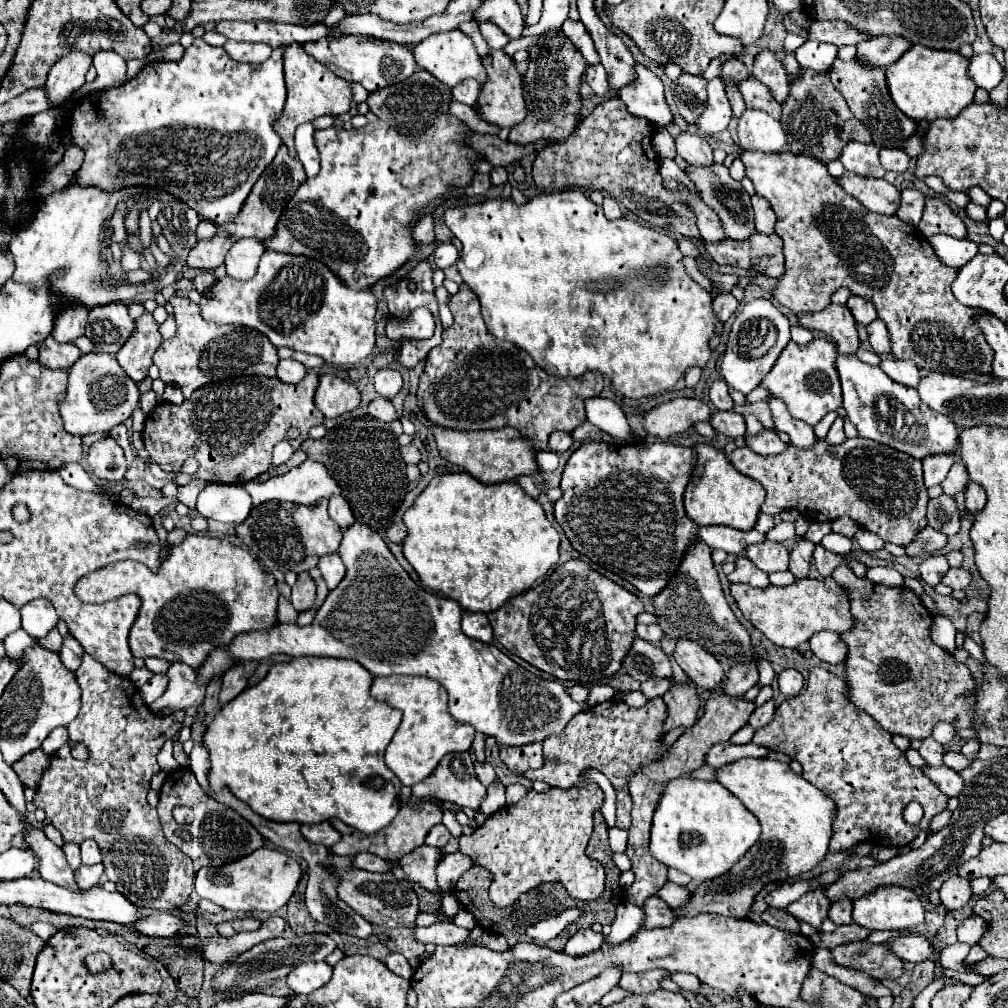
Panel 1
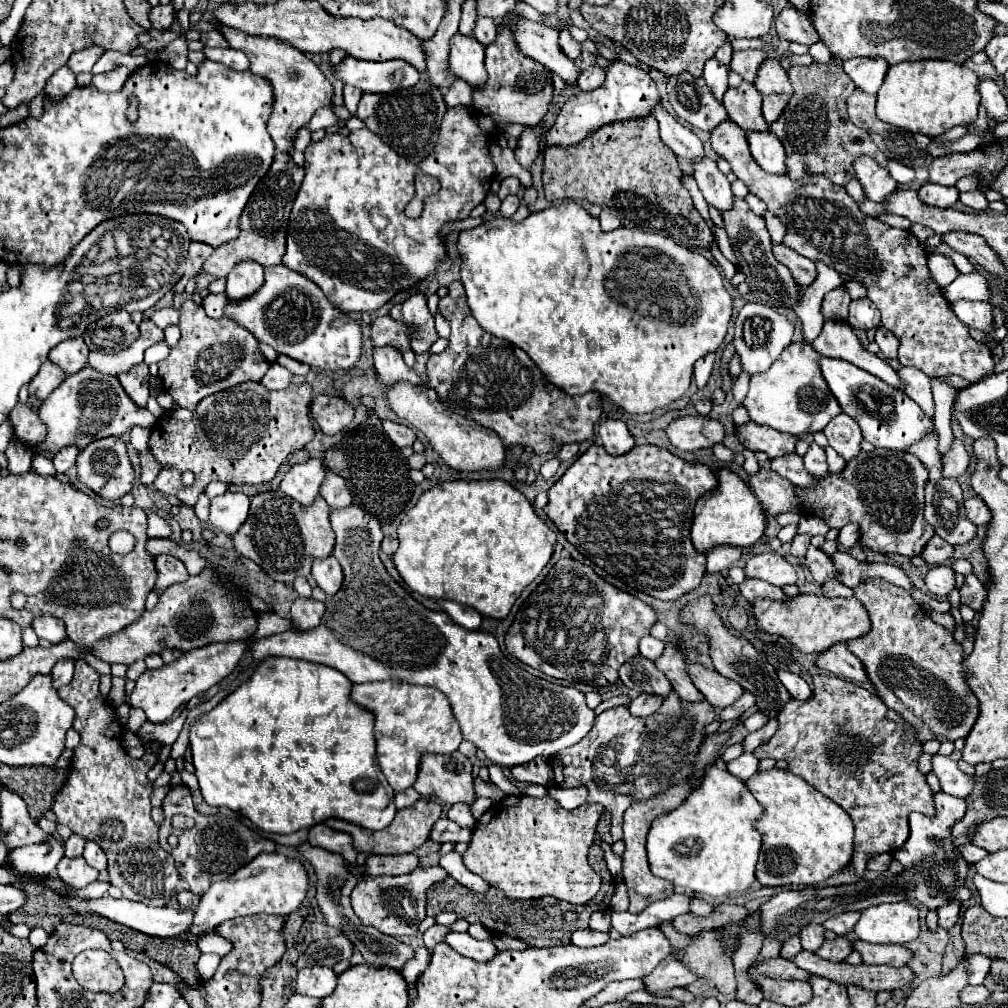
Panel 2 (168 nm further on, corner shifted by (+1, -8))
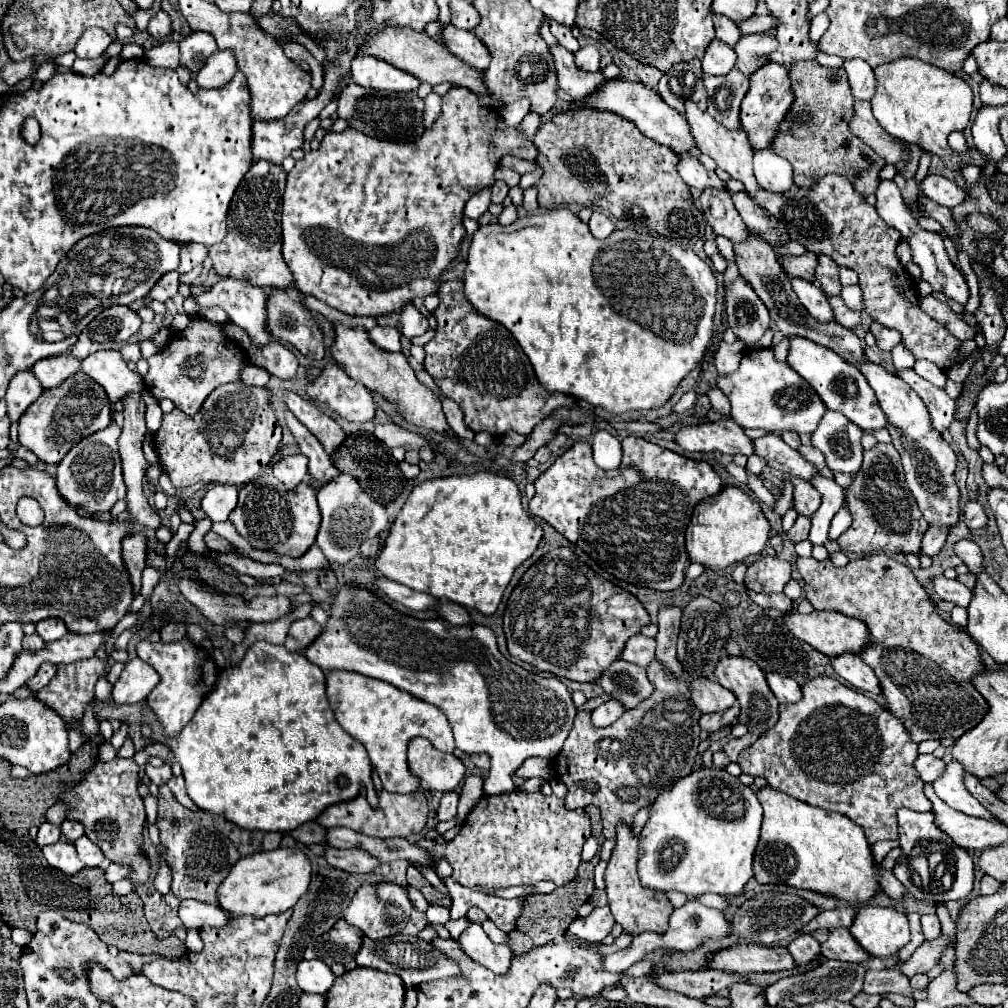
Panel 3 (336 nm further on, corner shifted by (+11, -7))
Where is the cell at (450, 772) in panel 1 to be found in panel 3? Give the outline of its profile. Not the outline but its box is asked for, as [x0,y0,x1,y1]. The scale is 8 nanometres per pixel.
[408,738,464,792]

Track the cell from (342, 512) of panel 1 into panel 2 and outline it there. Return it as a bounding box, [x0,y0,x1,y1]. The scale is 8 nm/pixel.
[320,467,352,507]

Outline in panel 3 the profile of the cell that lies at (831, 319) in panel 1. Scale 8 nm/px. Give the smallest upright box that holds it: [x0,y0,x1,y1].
[814,256,842,296]

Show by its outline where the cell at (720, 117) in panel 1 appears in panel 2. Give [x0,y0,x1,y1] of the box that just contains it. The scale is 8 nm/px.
[702,57,730,101]

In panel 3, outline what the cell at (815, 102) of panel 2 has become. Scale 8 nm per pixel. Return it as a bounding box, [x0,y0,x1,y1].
[772,60,886,194]

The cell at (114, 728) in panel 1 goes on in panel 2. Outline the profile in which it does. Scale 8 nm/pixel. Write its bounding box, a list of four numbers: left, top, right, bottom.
[52,659,178,907]

